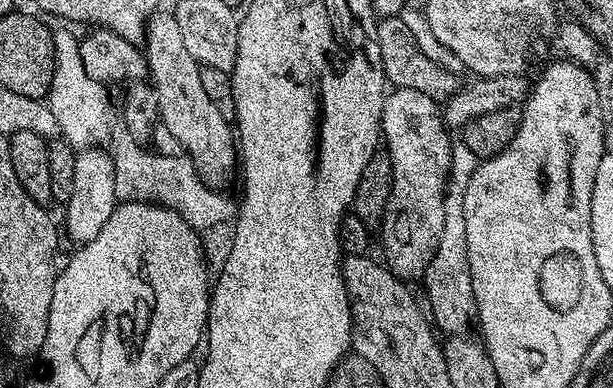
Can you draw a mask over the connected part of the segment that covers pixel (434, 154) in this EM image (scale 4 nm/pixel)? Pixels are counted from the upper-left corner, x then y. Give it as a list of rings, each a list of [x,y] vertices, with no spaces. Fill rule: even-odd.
[[[395,88],[384,97],[381,138],[393,164],[393,192],[383,214],[382,257],[387,269],[404,280],[422,279],[429,260],[433,260],[433,252],[437,252],[437,244],[441,244],[453,145],[447,134],[450,133],[443,124],[440,103],[425,96],[425,92]]]

